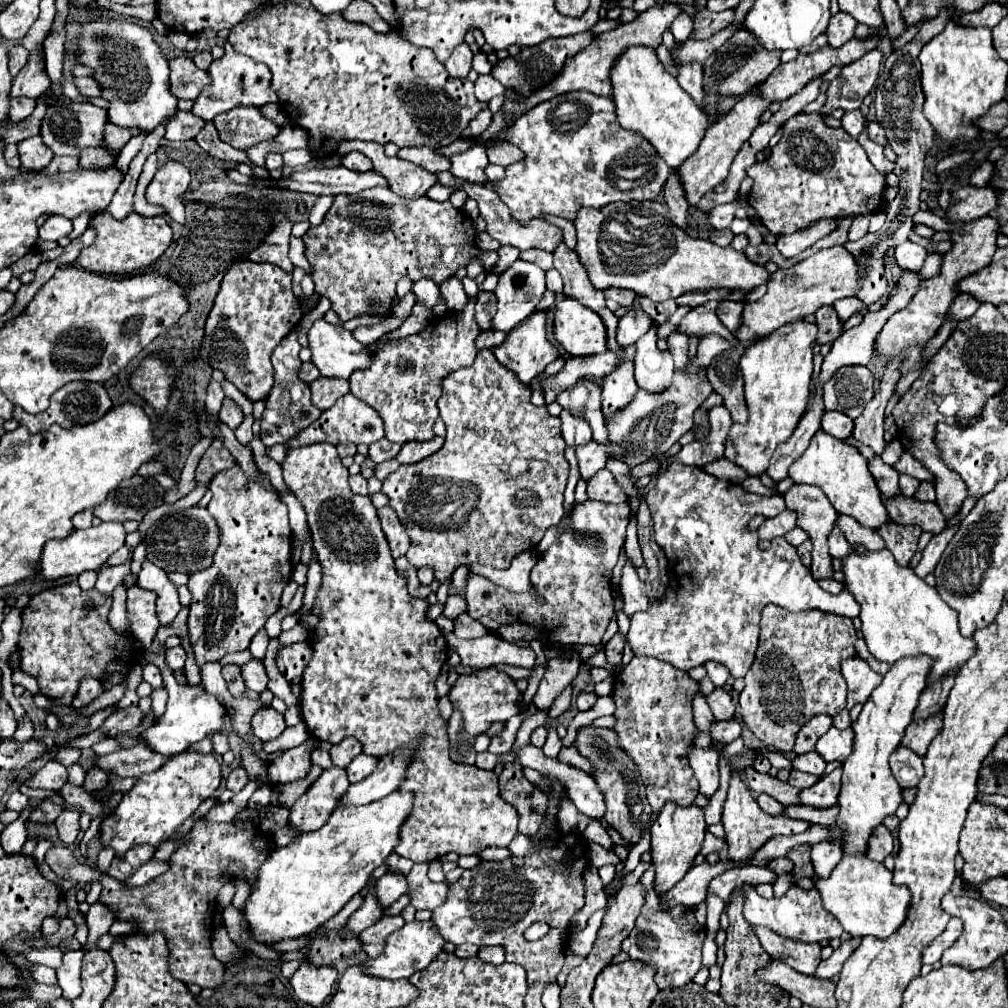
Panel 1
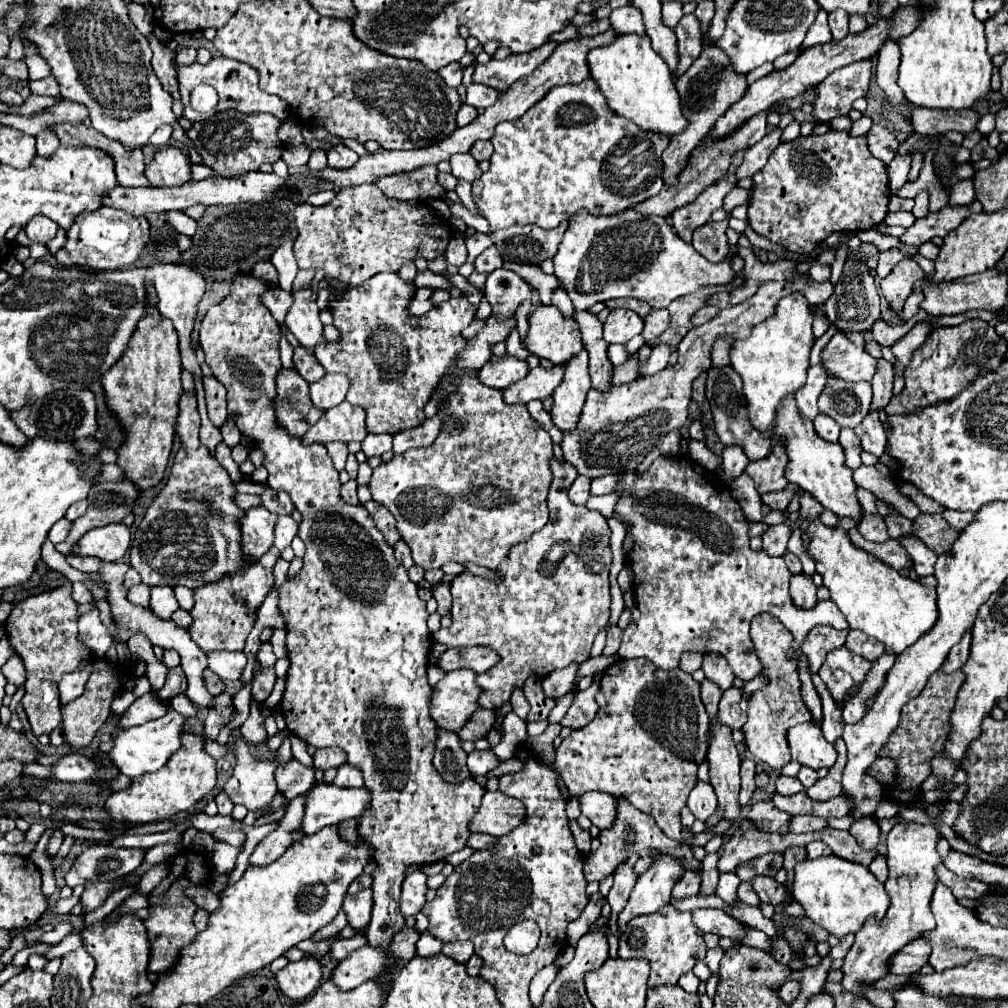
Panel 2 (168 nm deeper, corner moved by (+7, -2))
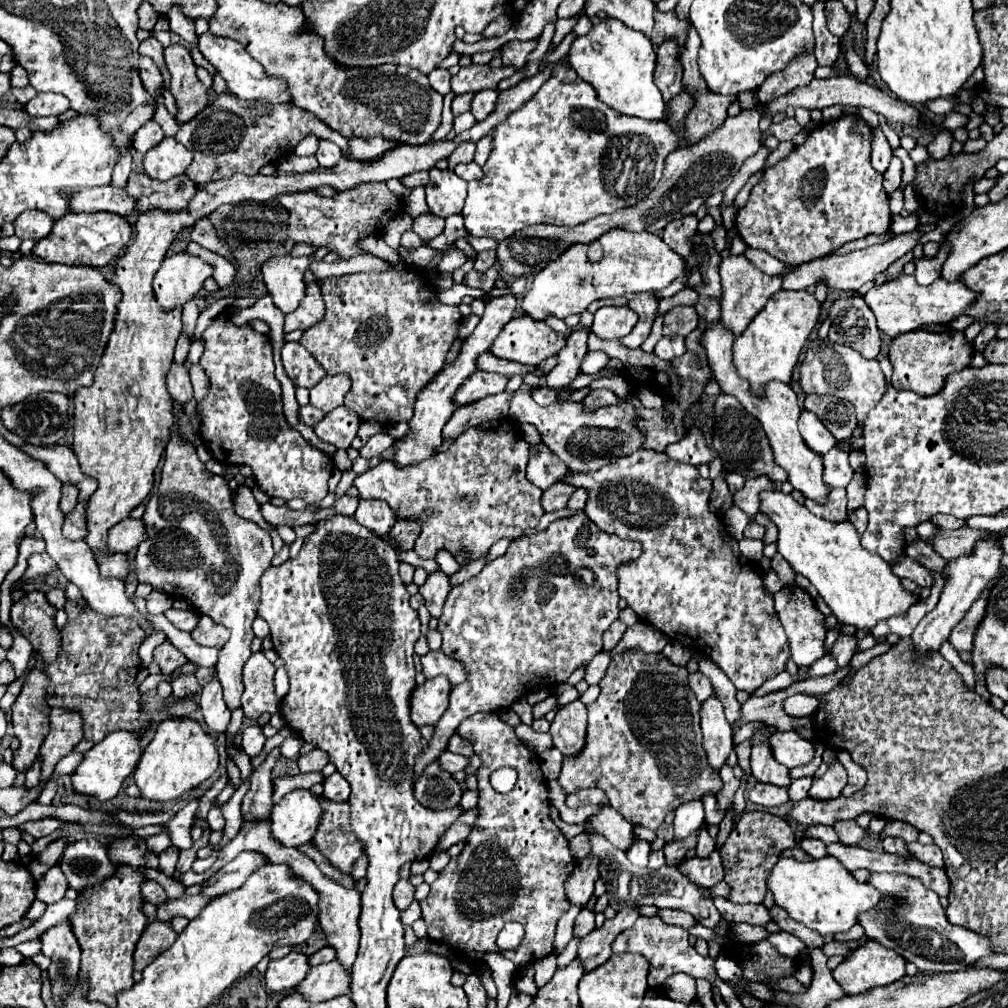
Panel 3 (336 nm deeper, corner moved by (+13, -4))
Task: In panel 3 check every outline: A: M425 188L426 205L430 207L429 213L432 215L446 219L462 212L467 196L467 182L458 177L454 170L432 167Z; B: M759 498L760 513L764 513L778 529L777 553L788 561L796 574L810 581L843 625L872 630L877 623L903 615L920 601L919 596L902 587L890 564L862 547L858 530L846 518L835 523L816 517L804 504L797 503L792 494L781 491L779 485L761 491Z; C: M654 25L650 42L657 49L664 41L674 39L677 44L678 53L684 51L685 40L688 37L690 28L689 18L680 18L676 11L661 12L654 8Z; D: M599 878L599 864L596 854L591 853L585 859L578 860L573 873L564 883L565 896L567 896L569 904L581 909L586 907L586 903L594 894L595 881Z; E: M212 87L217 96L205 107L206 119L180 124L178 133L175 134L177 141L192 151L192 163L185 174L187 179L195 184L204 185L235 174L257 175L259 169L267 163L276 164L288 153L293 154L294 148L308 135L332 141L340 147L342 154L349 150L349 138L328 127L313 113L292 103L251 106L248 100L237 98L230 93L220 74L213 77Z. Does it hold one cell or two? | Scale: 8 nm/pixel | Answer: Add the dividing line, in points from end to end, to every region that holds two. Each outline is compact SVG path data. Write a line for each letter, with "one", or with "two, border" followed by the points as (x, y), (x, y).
A: one
B: one
C: one
D: one
E: one

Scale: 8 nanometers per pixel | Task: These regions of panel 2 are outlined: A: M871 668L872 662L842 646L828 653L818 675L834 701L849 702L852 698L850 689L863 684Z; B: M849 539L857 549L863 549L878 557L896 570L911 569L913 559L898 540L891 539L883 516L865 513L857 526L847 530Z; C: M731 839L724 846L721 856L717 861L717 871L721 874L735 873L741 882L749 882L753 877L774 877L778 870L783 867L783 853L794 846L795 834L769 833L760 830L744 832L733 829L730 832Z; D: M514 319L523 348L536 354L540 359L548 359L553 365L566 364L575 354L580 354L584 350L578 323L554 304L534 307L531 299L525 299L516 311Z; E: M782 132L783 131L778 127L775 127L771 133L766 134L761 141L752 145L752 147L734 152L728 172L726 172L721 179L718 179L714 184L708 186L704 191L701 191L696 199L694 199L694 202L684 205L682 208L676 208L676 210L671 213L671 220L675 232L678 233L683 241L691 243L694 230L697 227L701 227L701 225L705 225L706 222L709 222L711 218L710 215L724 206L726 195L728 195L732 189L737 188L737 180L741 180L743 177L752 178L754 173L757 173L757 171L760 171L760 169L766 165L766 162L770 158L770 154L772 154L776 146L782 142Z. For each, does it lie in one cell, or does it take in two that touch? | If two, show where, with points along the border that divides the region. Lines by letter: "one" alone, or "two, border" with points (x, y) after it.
A: one
B: two, border (857, 525), (857, 530), (868, 540), (881, 542), (890, 539)
C: two, border (782, 854), (772, 852), (763, 854), (741, 864), (736, 871)
D: two, border (534, 307), (528, 315), (529, 326), (524, 339), (526, 348)
E: two, border (747, 148), (742, 162), (735, 170), (737, 179)

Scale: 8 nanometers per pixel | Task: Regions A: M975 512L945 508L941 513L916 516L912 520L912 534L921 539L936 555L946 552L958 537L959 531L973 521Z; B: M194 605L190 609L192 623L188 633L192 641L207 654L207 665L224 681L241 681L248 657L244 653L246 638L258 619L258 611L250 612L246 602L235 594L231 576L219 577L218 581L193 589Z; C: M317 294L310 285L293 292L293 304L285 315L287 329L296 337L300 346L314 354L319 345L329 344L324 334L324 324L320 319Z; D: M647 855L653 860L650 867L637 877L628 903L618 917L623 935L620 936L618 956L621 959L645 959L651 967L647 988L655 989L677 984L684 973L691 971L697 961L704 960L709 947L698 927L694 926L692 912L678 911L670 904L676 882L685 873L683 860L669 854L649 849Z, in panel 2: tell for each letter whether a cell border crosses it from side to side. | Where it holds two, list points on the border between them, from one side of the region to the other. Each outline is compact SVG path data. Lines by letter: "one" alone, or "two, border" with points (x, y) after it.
A: two, border (941, 513), (941, 516), (958, 531)
B: two, border (243, 650), (215, 649), (207, 654)
C: one
D: two, border (669, 902), (663, 904), (654, 912), (638, 914), (624, 927), (623, 931)

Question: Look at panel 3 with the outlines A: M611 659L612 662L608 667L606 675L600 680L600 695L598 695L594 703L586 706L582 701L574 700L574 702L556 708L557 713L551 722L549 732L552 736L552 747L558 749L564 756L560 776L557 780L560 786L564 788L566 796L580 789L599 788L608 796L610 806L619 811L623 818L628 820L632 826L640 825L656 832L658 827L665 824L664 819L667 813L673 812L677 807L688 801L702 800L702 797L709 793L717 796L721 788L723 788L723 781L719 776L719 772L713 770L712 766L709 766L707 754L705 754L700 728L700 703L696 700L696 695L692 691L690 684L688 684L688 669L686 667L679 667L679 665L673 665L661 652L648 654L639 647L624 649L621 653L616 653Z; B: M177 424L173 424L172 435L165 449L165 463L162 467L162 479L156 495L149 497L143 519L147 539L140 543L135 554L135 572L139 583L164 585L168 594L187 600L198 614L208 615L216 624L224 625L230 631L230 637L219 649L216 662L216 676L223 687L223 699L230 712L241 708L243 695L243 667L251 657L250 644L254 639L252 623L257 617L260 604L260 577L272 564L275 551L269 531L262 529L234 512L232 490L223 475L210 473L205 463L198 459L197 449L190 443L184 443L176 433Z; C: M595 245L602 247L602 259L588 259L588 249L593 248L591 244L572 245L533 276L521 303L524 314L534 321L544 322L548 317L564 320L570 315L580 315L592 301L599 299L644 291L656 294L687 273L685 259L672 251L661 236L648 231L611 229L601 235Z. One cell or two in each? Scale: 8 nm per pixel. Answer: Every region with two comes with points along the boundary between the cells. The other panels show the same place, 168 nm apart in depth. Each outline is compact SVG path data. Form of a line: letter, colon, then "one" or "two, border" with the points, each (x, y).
A: two, border (587, 706), (584, 745), (578, 754), (564, 757)
B: one
C: one

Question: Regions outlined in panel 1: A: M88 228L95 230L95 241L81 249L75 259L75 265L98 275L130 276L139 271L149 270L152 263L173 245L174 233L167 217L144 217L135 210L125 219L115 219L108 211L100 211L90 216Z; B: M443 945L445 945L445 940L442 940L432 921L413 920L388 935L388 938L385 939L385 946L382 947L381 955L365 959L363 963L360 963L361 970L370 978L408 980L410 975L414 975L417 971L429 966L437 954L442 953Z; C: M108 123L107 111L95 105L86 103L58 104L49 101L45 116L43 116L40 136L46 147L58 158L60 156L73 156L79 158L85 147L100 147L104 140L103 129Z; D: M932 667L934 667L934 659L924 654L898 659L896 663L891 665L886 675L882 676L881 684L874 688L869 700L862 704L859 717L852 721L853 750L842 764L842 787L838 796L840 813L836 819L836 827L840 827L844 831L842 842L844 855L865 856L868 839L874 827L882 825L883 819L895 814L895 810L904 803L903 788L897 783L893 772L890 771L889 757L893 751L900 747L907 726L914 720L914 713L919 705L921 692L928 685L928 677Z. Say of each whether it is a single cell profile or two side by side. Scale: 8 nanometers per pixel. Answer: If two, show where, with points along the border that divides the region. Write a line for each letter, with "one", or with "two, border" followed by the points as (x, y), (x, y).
A: one
B: one
C: one
D: one

